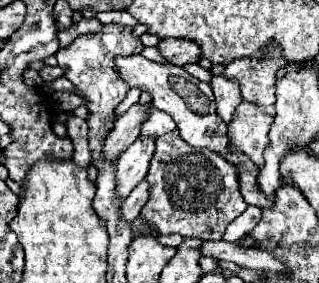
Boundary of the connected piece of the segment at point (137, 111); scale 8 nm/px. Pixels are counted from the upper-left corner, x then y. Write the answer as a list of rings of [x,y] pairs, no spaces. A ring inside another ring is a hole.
[[[151,103],[133,105],[117,119],[117,125],[113,125],[113,133],[109,133],[109,141],[105,141],[105,153],[101,153],[105,161],[117,161],[117,157],[121,157],[121,153],[139,137],[147,107],[151,107]]]

